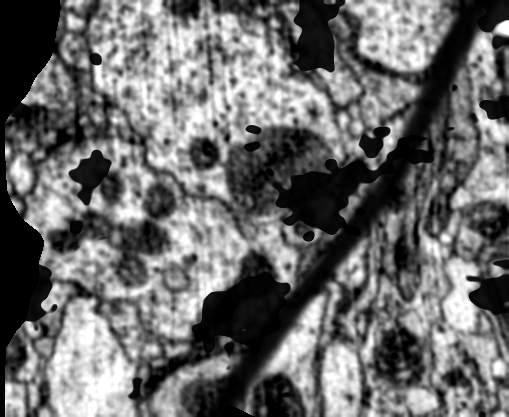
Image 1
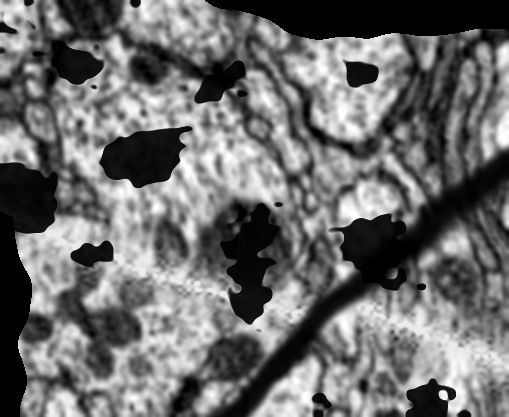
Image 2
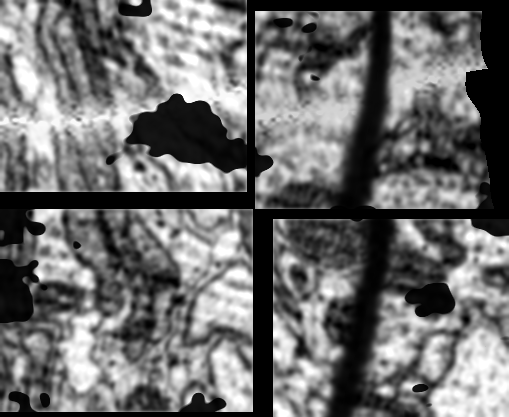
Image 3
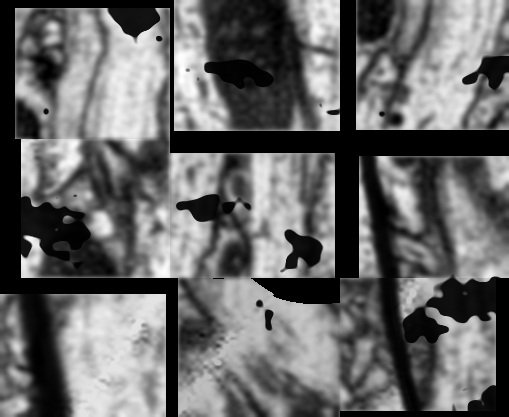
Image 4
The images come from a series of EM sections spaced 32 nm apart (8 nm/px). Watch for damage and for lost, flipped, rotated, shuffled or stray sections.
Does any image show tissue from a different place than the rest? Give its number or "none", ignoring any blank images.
4

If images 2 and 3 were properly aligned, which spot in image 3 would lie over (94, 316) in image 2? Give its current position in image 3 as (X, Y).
(433, 264)

